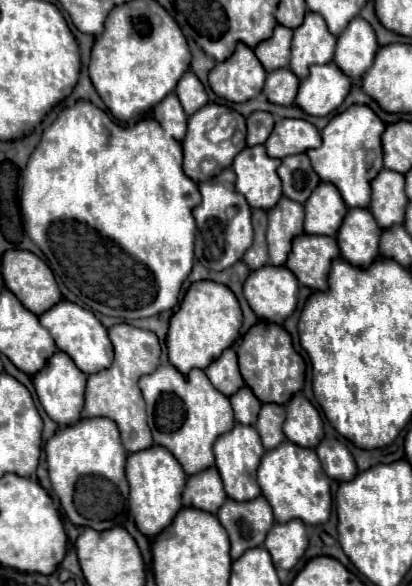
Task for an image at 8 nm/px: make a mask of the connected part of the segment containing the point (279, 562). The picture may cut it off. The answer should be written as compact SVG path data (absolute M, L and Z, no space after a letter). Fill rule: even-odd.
M292 520L284 524L276 522L276 526L272 526L272 530L268 532L264 546L270 552L276 568L290 570L308 546L308 534L304 522L300 520Z

